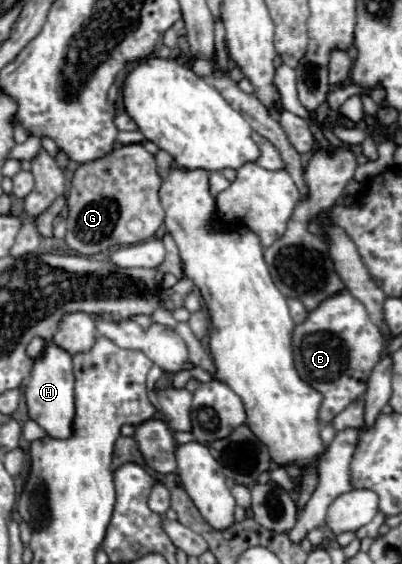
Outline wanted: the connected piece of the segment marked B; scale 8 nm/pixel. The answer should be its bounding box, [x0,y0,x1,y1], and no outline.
[293,289,385,425]

